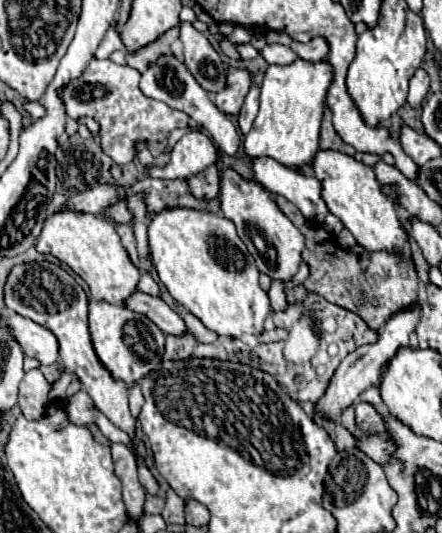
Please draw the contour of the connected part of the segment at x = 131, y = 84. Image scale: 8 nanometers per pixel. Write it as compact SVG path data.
M94 58L88 64L86 72L62 90L62 100L70 118L76 120L80 116L90 116L100 124L98 136L102 152L110 156L118 166L124 166L134 160L136 142L164 142L172 130L186 128L190 120L184 112L144 96L138 88L138 70L114 64L110 60Z

